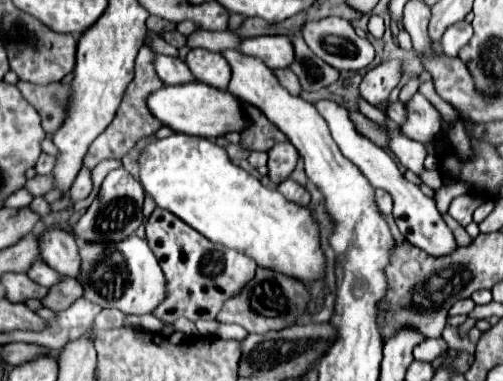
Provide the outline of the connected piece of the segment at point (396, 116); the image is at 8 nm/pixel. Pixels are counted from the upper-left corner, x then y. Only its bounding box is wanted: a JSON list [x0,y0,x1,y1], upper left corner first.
[387,101,407,125]

